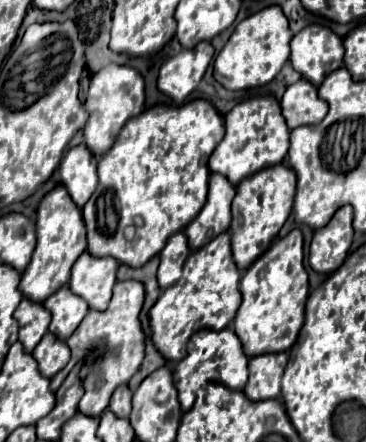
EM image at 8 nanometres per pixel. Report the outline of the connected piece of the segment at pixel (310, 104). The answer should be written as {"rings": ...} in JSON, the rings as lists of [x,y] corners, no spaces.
{"rings":[[[300,79],[286,89],[280,107],[288,129],[318,125],[328,113],[328,103],[318,97],[318,89],[306,79]]]}

